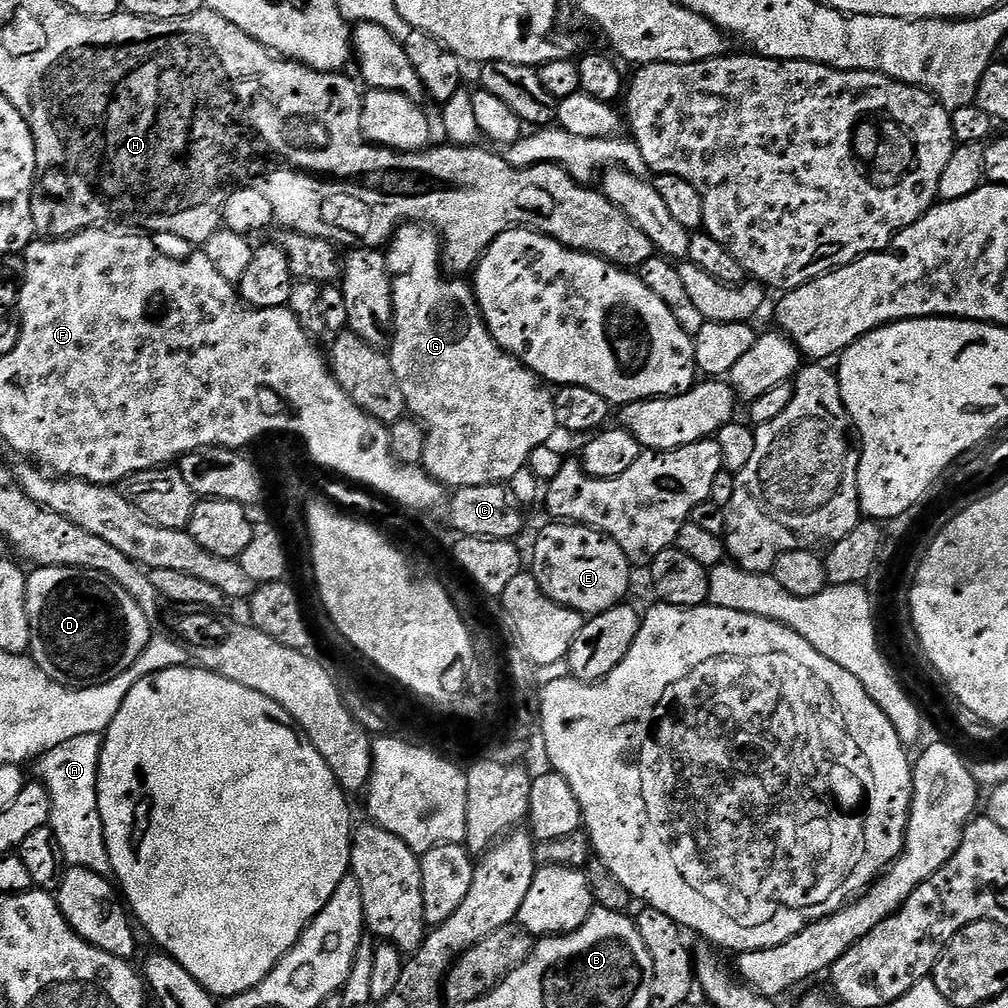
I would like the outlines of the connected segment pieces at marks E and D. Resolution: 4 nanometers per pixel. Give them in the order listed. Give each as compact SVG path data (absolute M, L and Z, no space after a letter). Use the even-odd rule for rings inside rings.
M548 522L548 525L536 536L536 545L532 548L530 571L536 577L538 586L554 602L585 614L595 614L610 610L627 597L624 595L632 584L634 568L629 564L622 546L618 546L618 542L611 540L605 532L588 528L585 524Z
M36 566L31 571L27 573L26 610L32 639L38 648L40 644L42 671L53 678L91 686L110 682L110 678L134 666L154 629L138 602L114 578L85 568L62 566Z

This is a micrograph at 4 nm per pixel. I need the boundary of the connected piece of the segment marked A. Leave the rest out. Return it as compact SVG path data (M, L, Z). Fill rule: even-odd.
M78 734L78 738L70 738L62 742L62 746L54 746L54 750L39 757L39 783L45 784L52 799L52 818L50 827L54 834L58 834L58 842L62 845L65 865L74 868L91 868L101 874L111 873L112 863L106 850L106 838L102 826L102 814L98 814L98 766L104 745L104 736L101 734Z

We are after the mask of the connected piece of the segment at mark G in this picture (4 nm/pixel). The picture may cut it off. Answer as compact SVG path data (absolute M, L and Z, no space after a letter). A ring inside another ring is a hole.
M405 222L399 225L392 233L392 239L386 248L386 255L388 257L388 273L392 276L393 333L390 359L394 375L401 384L402 394L405 395L407 411L427 428L427 444L422 461L424 471L432 479L452 490L466 486L486 486L487 484L504 484L512 481L514 474L518 474L518 470L526 467L530 454L535 448L549 443L552 440L551 436L557 435L558 429L552 401L553 393L550 391L549 385L516 357L511 356L506 350L502 350L498 346L498 342L494 342L494 338L484 324L480 308L476 304L476 294L472 291L471 283L464 278L445 278L442 275L442 241L435 228L423 222Z

